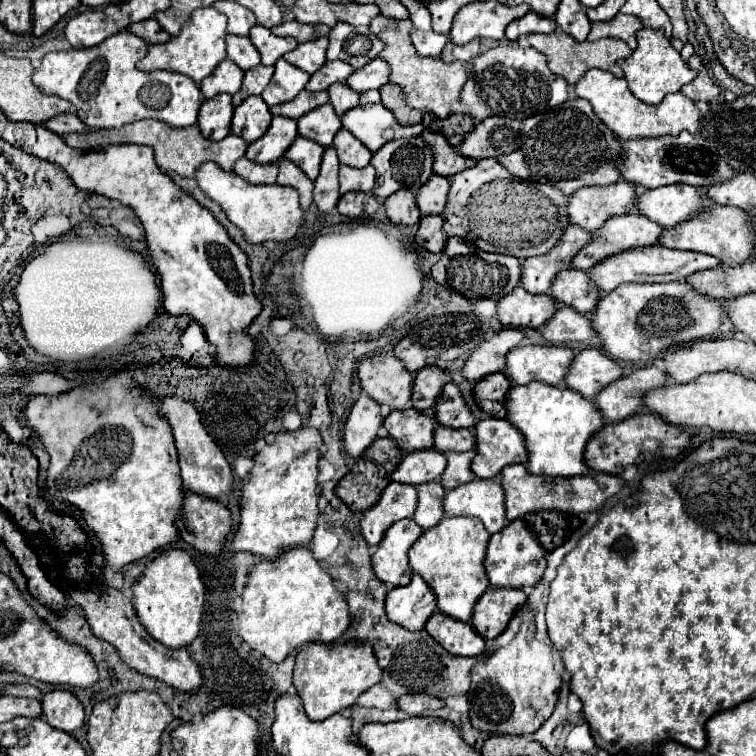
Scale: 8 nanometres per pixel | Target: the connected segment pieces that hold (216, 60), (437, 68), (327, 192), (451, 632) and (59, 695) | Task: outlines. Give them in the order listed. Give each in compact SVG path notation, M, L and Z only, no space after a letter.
M213 7L195 9L183 27L179 37L171 37L167 43L151 45L145 59L137 63L141 71L157 71L167 69L181 75L191 77L195 83L201 83L213 69L225 59L225 35L227 35L227 17Z
M377 15L371 21L369 29L379 39L385 41L385 49L379 53L379 57L383 57L389 63L389 67L391 67L389 81L401 85L401 89L405 93L405 99L407 99L407 105L415 107L415 109L421 109L421 111L431 111L437 117L451 115L451 107L453 107L453 103L459 101L463 83L467 81L465 65L459 63L459 61L447 65L441 59L421 57L415 51L415 47L411 43L411 37L409 37L409 33L411 33L411 21L409 19L395 21L395 19L387 19L383 15Z
M327 147L321 163L321 173L315 179L313 199L321 213L333 213L339 197L339 159L337 151L333 147Z
M435 611L429 617L425 629L441 647L445 647L453 655L475 657L485 651L485 639L469 623L451 619L441 611Z
M51 691L43 697L43 717L55 729L73 733L83 727L83 705L71 691Z

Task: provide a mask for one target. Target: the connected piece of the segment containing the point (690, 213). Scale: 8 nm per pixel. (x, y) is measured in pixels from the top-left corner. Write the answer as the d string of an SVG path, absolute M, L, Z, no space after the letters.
M667 185L645 191L639 201L639 213L647 215L651 221L663 225L663 227L677 227L679 223L685 223L687 219L693 219L697 213L705 211L711 201L703 199L699 195L697 187L691 185Z

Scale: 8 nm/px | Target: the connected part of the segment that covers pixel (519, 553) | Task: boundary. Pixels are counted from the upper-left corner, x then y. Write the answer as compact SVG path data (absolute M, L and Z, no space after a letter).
M523 519L511 521L503 531L491 535L487 557L485 557L485 571L493 587L535 587L547 569L547 551L529 529Z

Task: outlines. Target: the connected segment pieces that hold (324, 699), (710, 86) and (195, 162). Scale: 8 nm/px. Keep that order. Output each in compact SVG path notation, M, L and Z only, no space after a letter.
M347 641L337 645L309 643L297 653L295 665L297 667L293 673L293 685L311 721L323 721L355 705L361 693L365 693L369 687L381 681L381 669L377 665L373 649L361 641Z
M697 55L691 57L689 65L697 71L697 77L693 79L693 83L685 85L681 89L681 93L693 101L713 101L719 95L719 87L709 77L709 71L705 69L705 65L701 63L701 59Z
M143 119L143 121L135 121L129 125L123 125L121 129L103 129L101 131L101 147L103 145L113 145L113 143L135 143L135 145L149 145L155 151L155 161L163 171L173 171L181 177L195 177L197 169L207 163L207 161L215 161L221 169L225 171L233 171L233 165L237 163L237 159L241 159L245 155L247 143L237 137L237 135L227 135L219 143L213 143L205 137L201 137L201 131L197 125L191 127L183 127L183 129L173 129L169 125L163 125L157 119Z

